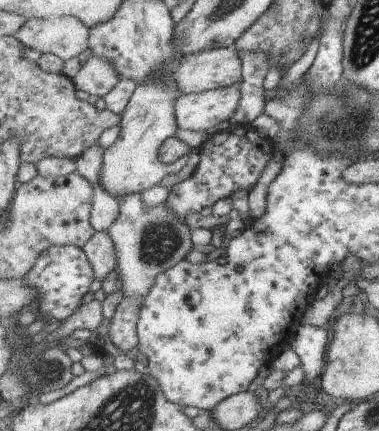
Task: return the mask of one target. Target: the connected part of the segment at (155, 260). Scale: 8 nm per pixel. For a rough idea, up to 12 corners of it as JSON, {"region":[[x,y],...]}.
{"region":[[118,198],[110,229],[125,300],[109,333],[138,352],[158,276],[186,260],[193,229],[167,201]]}

